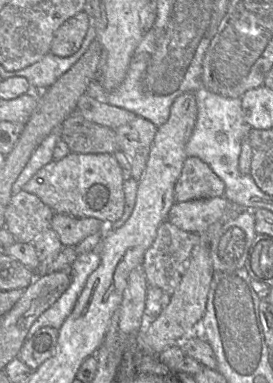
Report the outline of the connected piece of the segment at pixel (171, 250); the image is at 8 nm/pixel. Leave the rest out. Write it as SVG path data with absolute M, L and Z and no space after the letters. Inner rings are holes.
M168 221L161 223L141 264L148 286L172 295L186 272L193 247L201 239L200 234L181 230Z

